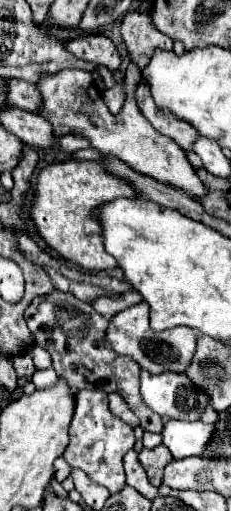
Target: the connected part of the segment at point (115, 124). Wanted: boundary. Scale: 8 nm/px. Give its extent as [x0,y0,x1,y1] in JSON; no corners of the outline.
[36,62,206,199]

